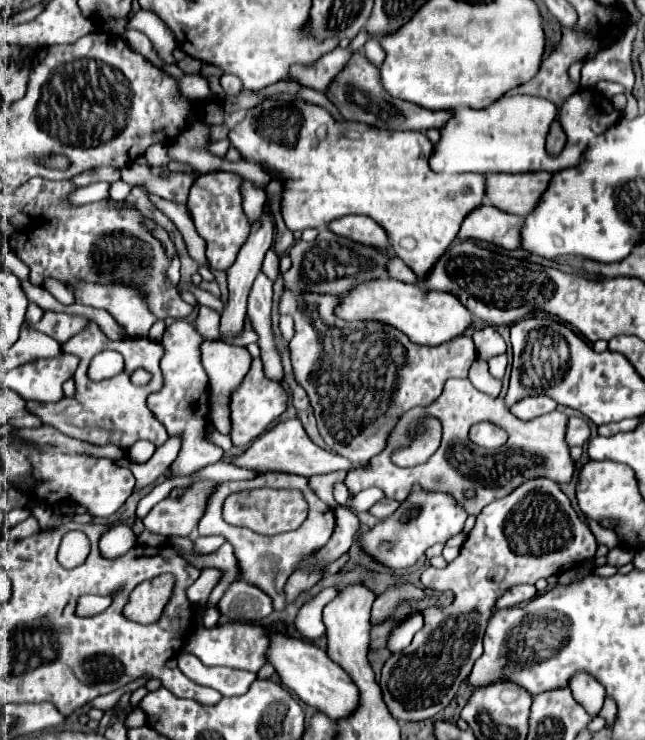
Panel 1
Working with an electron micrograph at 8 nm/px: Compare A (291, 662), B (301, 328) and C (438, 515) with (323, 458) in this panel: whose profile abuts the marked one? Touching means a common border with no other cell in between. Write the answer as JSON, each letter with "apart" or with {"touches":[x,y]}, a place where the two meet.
{"A":"apart","B":{"touches":[343,456]},"C":"apart"}

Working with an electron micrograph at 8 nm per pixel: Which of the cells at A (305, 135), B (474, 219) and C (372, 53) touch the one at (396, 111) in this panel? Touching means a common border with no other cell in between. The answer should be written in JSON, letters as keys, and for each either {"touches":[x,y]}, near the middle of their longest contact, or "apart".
{"A":{"touches":[383,128]},"B":"apart","C":{"touches":[369,60]}}

